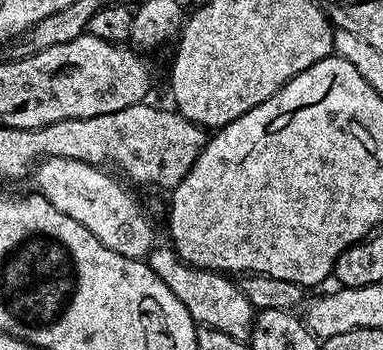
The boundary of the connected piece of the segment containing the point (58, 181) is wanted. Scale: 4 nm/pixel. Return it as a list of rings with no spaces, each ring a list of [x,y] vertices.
[[[48,157],[41,159],[33,169],[32,178],[36,180],[35,189],[58,212],[78,220],[86,232],[94,232],[106,248],[127,258],[147,259],[154,249],[152,226],[144,215],[144,210],[128,195],[127,185],[119,186],[109,175],[109,171],[70,157]]]

